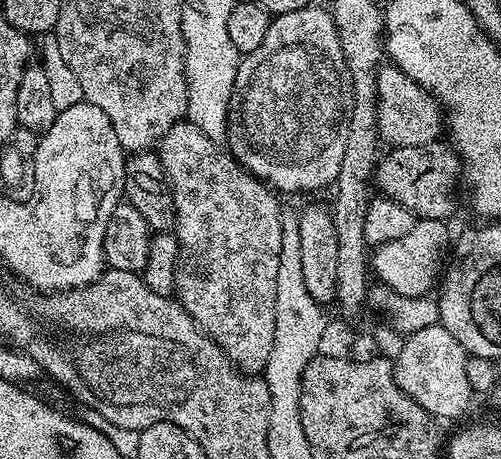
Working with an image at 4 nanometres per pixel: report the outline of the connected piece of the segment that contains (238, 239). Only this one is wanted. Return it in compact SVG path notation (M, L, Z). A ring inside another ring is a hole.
M186 119L178 121L173 128L163 136L157 146L159 162L167 176L167 182L171 184L171 194L175 204L175 238L179 240L179 263L175 271L174 292L177 300L183 306L184 311L199 324L202 332L210 337L213 343L222 347L224 355L231 360L236 369L247 375L262 374L263 368L269 363L269 353L273 351L273 333L277 323L277 267L281 255L281 231L283 230L284 210L279 210L280 198L264 182L257 177L252 177L230 152L219 150L220 146L205 131L201 131L193 122Z

